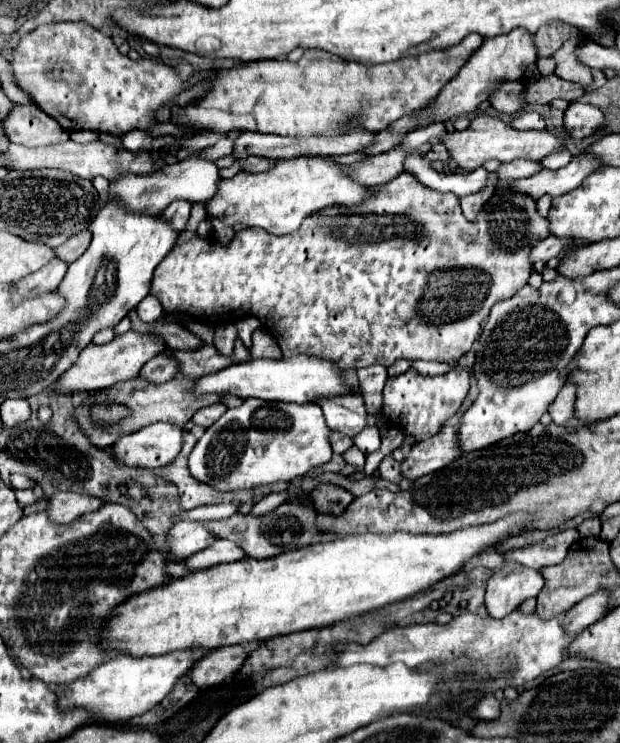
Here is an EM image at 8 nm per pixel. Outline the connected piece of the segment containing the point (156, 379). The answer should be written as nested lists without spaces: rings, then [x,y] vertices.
[[[164,351],[162,355],[150,359],[142,371],[140,371],[140,377],[152,381],[152,383],[164,383],[168,379],[172,379],[176,373],[180,371],[180,365],[174,357],[172,351]]]

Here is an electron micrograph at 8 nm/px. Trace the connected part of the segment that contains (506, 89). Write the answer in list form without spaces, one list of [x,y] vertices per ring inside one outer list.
[[[504,83],[502,87],[498,87],[498,91],[494,91],[494,95],[490,95],[490,103],[502,113],[516,113],[524,105],[520,97],[522,91],[524,91],[522,83]]]

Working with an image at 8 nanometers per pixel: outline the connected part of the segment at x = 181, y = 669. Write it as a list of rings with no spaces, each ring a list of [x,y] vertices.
[[[180,649],[166,655],[144,657],[118,653],[102,663],[102,667],[90,671],[90,675],[76,679],[74,685],[68,685],[66,693],[58,699],[62,699],[62,707],[90,707],[90,711],[102,711],[106,719],[132,719],[158,705],[172,691],[172,687],[190,673],[200,655],[200,649]]]

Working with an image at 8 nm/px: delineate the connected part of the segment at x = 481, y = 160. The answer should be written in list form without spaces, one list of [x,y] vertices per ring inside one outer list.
[[[478,115],[470,127],[466,131],[454,131],[448,133],[446,137],[442,137],[442,143],[446,145],[450,157],[456,161],[456,165],[470,173],[474,169],[478,169],[480,165],[484,165],[490,159],[496,159],[500,163],[508,163],[514,159],[530,159],[530,161],[542,161],[544,157],[548,157],[554,151],[564,149],[564,141],[558,139],[552,131],[548,129],[530,129],[530,131],[518,131],[510,125],[506,125],[500,117],[490,117],[490,115]]]

